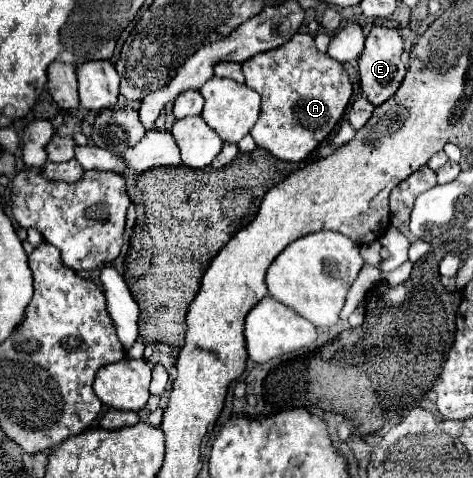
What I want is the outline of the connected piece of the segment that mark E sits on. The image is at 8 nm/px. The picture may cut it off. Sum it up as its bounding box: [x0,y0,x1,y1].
[358,27,406,105]

